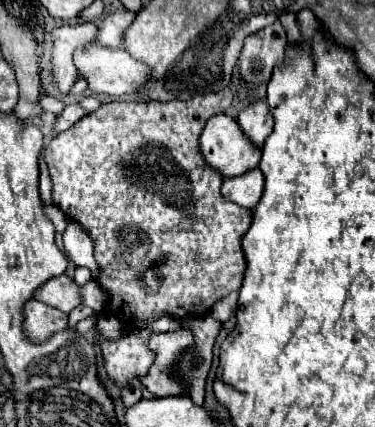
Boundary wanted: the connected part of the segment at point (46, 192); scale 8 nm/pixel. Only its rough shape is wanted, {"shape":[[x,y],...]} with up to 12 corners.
{"shape":[[40,158],[40,196],[44,204],[50,200],[50,184],[48,166]]}

